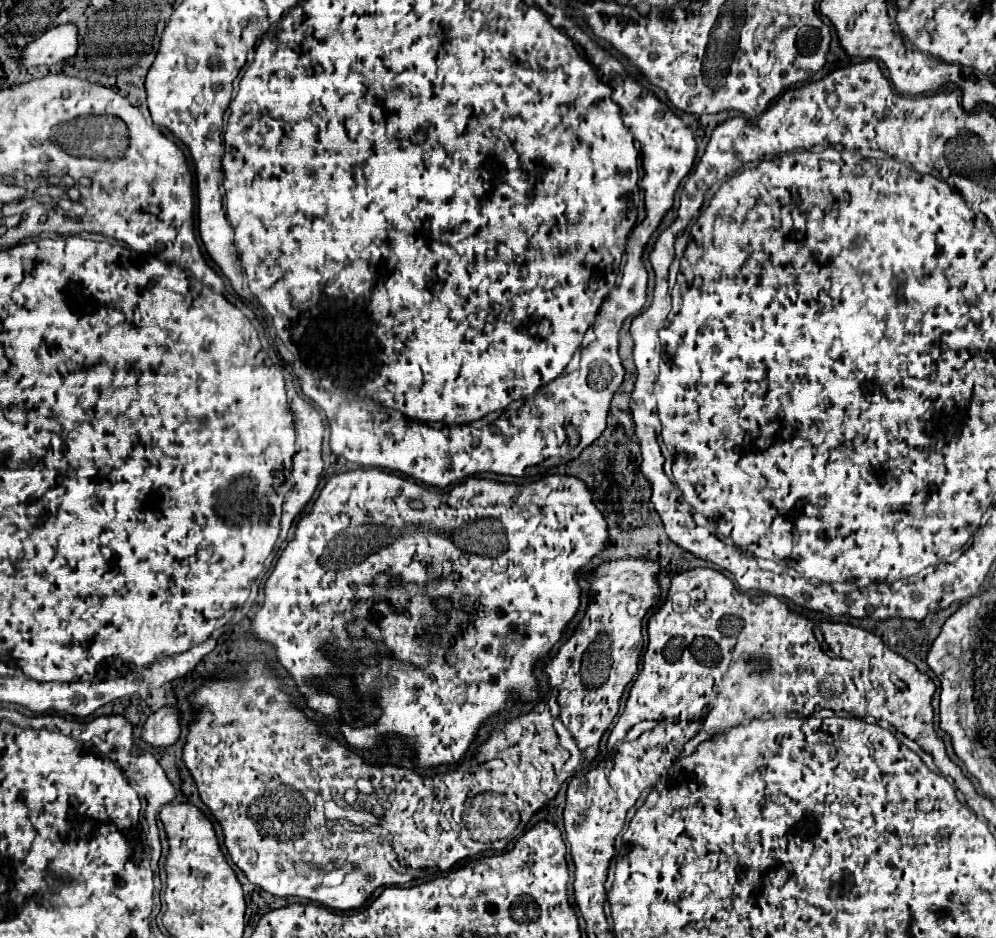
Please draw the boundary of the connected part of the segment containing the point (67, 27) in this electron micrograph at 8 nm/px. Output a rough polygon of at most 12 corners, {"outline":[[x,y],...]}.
{"outline":[[62,24],[22,52],[20,66],[50,66],[76,56],[78,28]]}

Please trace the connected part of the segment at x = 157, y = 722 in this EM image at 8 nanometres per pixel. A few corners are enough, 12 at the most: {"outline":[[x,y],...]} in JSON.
{"outline":[[160,708],[144,722],[142,740],[172,746],[180,736],[174,708]]}

